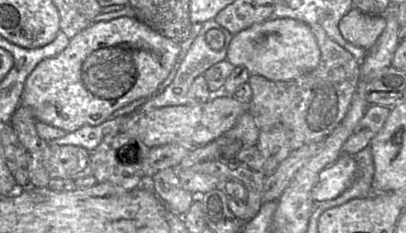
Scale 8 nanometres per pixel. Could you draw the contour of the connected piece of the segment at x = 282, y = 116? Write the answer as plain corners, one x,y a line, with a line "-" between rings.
321,24
312,25
312,32
320,49
318,66
290,81
271,81
251,75
248,84
252,98
248,112
260,131
282,129
288,137
291,151
324,140
345,117
356,89
361,65
351,53
333,41

